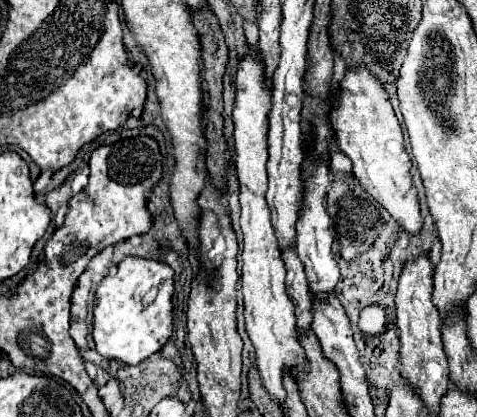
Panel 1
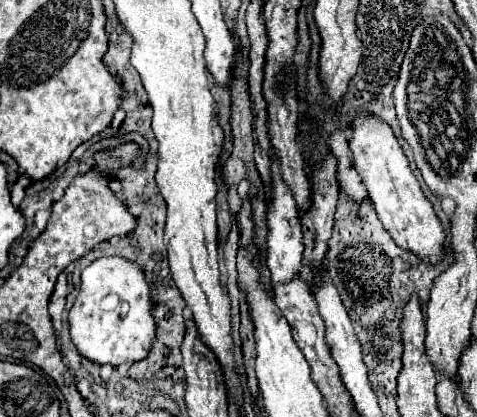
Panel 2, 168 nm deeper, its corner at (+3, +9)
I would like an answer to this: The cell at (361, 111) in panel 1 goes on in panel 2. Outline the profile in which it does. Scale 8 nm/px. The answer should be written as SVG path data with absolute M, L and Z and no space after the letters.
M358 112L350 130L352 130L352 138L348 144L352 150L354 170L360 174L362 184L366 186L368 196L384 228L390 232L390 236L398 246L414 252L424 262L434 262L434 264L440 262L442 242L444 242L442 224L434 214L428 198L422 194L420 184L410 170L408 158L400 148L400 142L392 126L382 118L374 116L372 112Z

